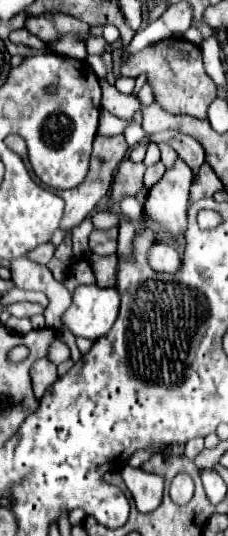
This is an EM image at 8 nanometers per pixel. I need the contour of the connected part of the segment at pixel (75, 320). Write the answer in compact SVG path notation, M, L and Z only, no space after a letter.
M79 286L73 292L73 302L63 314L63 324L81 338L97 340L99 336L105 336L111 326L115 324L119 316L119 292L115 288L99 288L99 286Z

